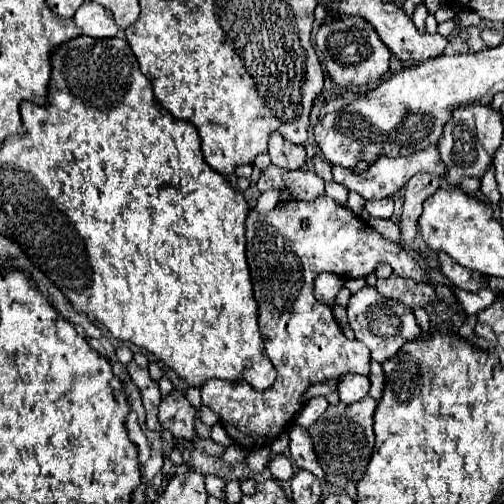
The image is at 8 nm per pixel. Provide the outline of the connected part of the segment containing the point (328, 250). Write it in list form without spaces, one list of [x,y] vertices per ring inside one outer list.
[[[319,196],[311,202],[293,202],[293,200],[279,202],[267,214],[259,214],[257,210],[251,210],[245,222],[245,230],[247,230],[247,264],[251,268],[255,300],[259,302],[259,328],[265,342],[265,352],[277,370],[277,380],[273,388],[265,392],[257,392],[249,388],[249,384],[245,382],[231,384],[227,380],[207,380],[207,384],[203,384],[201,388],[201,398],[203,398],[203,406],[209,406],[213,412],[219,414],[221,424],[233,442],[237,442],[241,448],[255,450],[271,444],[289,426],[289,422],[293,422],[293,418],[301,408],[303,394],[311,384],[339,380],[347,372],[355,372],[363,376],[369,374],[369,362],[371,362],[369,348],[365,348],[365,344],[361,344],[359,340],[345,338],[337,320],[333,318],[331,306],[323,306],[313,298],[315,276],[327,270],[343,278],[363,278],[375,272],[375,266],[381,260],[391,264],[391,268],[399,276],[409,276],[421,282],[425,282],[427,276],[425,270],[419,268],[419,264],[415,264],[409,252],[405,252],[399,244],[381,238],[381,234],[375,232],[371,226],[367,226],[357,214],[353,214],[345,206],[339,206],[329,196]]]

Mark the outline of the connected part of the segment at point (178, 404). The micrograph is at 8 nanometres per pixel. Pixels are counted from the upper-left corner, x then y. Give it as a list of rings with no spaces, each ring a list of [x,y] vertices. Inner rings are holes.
[[[173,390],[167,398],[161,400],[159,406],[159,424],[169,430],[175,438],[183,438],[183,440],[197,440],[197,432],[195,432],[195,412],[193,406],[187,402],[185,394],[179,390]]]

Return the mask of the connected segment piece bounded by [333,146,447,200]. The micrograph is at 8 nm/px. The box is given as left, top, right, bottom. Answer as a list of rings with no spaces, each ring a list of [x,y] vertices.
[[[427,146],[425,150],[413,152],[409,156],[401,156],[401,158],[381,158],[375,164],[371,164],[363,174],[353,174],[349,168],[341,168],[341,166],[333,166],[333,180],[347,186],[349,190],[357,192],[359,196],[363,196],[365,200],[379,200],[379,198],[387,198],[393,196],[397,190],[401,190],[407,180],[411,176],[415,176],[417,172],[447,172],[447,166],[441,164],[437,146]]]

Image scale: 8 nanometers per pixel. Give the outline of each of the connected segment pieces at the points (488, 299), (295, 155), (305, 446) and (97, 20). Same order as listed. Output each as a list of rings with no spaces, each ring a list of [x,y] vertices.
[[[455,288],[455,292],[457,292],[457,298],[461,300],[463,308],[467,310],[467,314],[477,314],[497,300],[497,294],[491,288],[483,288],[479,292],[465,292],[465,290]]]
[[[273,132],[269,138],[269,156],[275,166],[285,170],[299,170],[305,166],[305,148],[281,138],[277,132]]]
[[[295,426],[295,428],[289,430],[289,438],[291,438],[291,444],[289,444],[291,458],[293,458],[293,462],[297,464],[297,468],[311,472],[311,474],[315,474],[321,482],[325,482],[325,472],[321,470],[321,466],[319,466],[319,462],[317,462],[317,458],[315,458],[309,432],[307,432],[305,428],[301,428],[301,426]]]
[[[95,2],[81,4],[73,18],[77,26],[83,30],[83,34],[91,38],[113,38],[119,32],[113,14]]]

